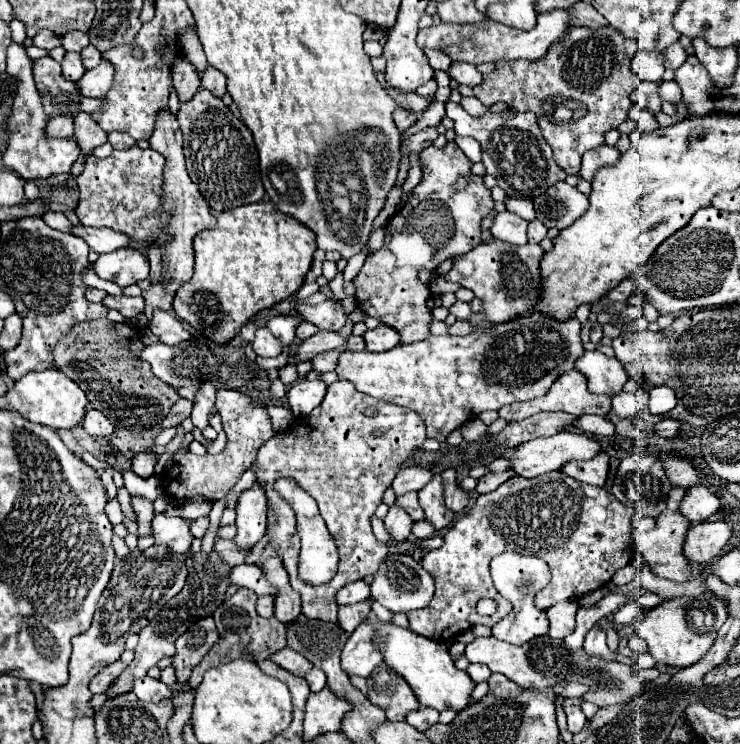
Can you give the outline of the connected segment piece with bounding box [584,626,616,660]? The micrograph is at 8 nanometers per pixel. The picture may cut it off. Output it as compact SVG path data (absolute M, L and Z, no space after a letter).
M594 626L594 628L586 634L586 638L584 638L584 650L586 650L588 654L602 656L602 658L608 658L608 660L614 660L614 658L616 658L616 654L608 650L608 646L606 646L606 632L604 632L604 628L600 628L600 626Z

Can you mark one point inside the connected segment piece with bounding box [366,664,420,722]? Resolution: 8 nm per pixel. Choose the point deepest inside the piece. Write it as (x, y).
(390, 692)

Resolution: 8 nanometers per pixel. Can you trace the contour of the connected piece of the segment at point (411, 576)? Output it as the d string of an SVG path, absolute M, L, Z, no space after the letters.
M390 554L384 564L380 564L378 574L372 582L372 600L380 602L394 614L408 614L412 610L426 608L434 596L432 576L408 554Z

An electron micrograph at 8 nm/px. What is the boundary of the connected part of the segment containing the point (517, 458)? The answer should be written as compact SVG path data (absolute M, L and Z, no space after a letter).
M562 430L562 432L554 434L554 436L536 438L536 440L530 440L526 444L518 446L514 456L510 458L510 462L512 462L512 470L518 476L534 478L534 476L540 476L540 474L546 474L546 472L560 470L564 464L568 464L572 460L592 460L592 456L596 456L600 450L602 448L594 438L588 438L586 434L576 434L576 432Z

